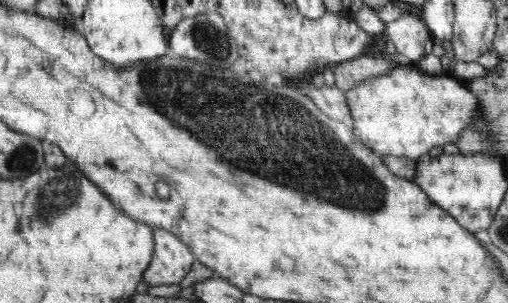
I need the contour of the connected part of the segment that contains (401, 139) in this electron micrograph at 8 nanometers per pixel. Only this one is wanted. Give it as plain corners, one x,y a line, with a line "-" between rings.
415,65
394,66
384,75
361,81
346,91
345,100
349,105
353,123
353,127
348,127
347,131
353,132
362,144
368,145
378,156
393,155
421,159
428,155
432,147
456,143
466,128
478,128
478,130
483,128
476,96
465,86
464,81
454,77
453,74
432,76

